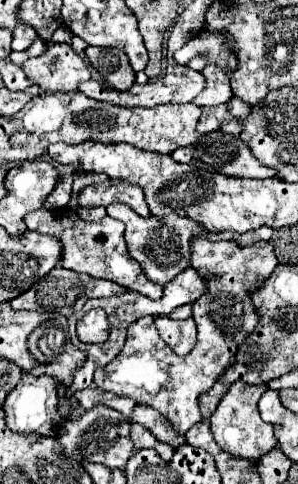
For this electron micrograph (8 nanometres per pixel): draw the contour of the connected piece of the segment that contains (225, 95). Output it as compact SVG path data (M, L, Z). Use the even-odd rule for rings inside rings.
M201 30L181 50L177 50L173 54L173 58L179 64L187 64L197 54L205 56L205 60L207 60L207 66L203 68L203 74L205 74L205 82L207 84L205 84L203 92L193 102L197 106L219 106L219 104L229 102L229 98L233 98L233 94L231 94L231 74L233 74L233 70L237 70L237 58L235 58L235 52L233 52L231 38L225 32L207 32L207 30Z

